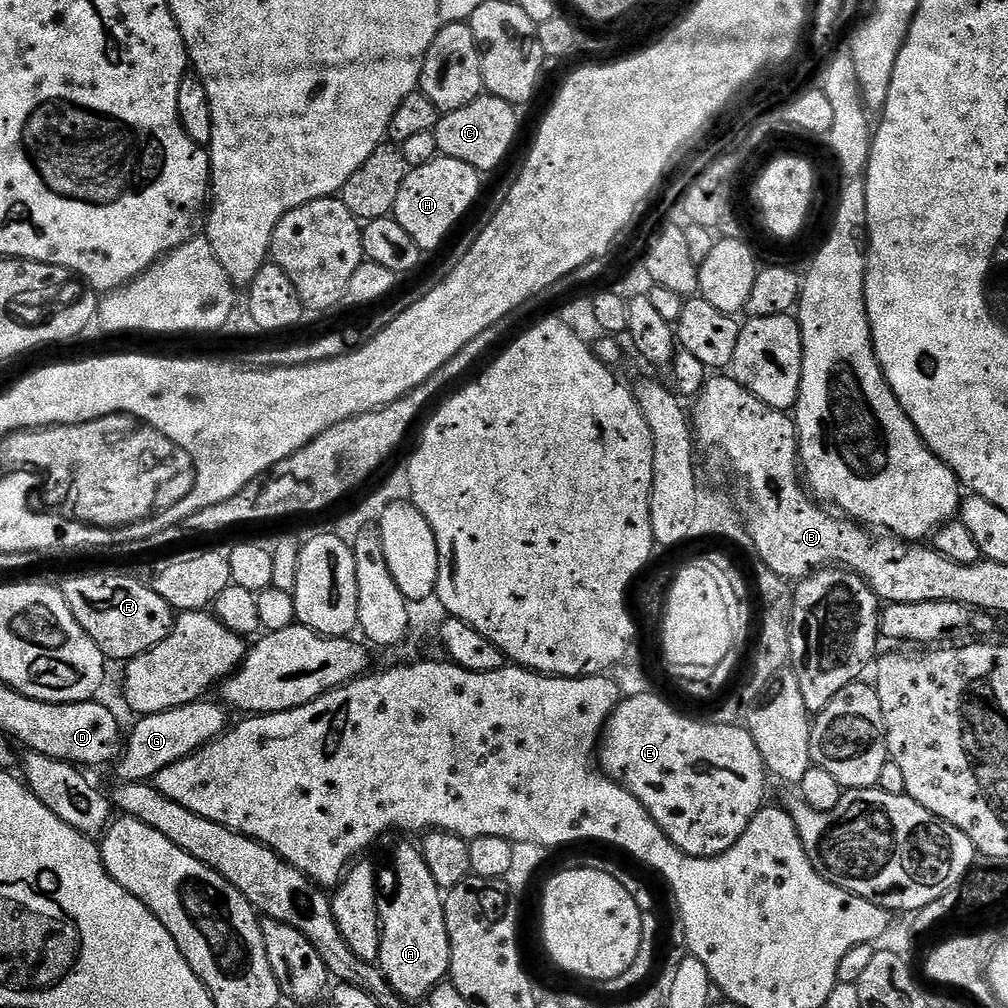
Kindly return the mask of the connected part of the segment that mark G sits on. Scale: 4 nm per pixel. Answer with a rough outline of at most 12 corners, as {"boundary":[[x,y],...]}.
{"boundary":[[205,698],[139,717],[115,765],[122,784],[224,735],[229,709]]}

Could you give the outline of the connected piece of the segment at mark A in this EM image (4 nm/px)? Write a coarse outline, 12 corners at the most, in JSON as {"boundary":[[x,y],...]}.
{"boundary":[[415,842],[394,848],[378,967],[409,1002],[449,970],[444,892]]}

